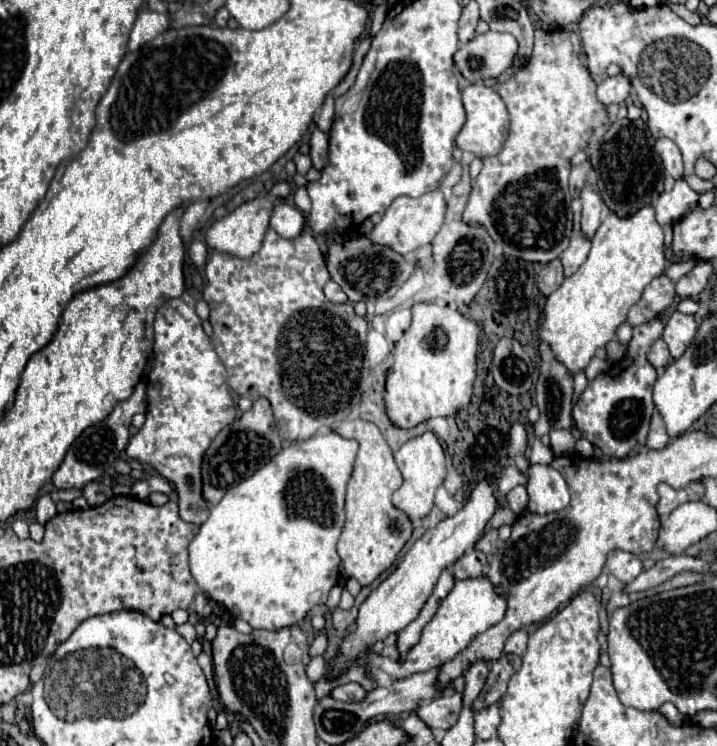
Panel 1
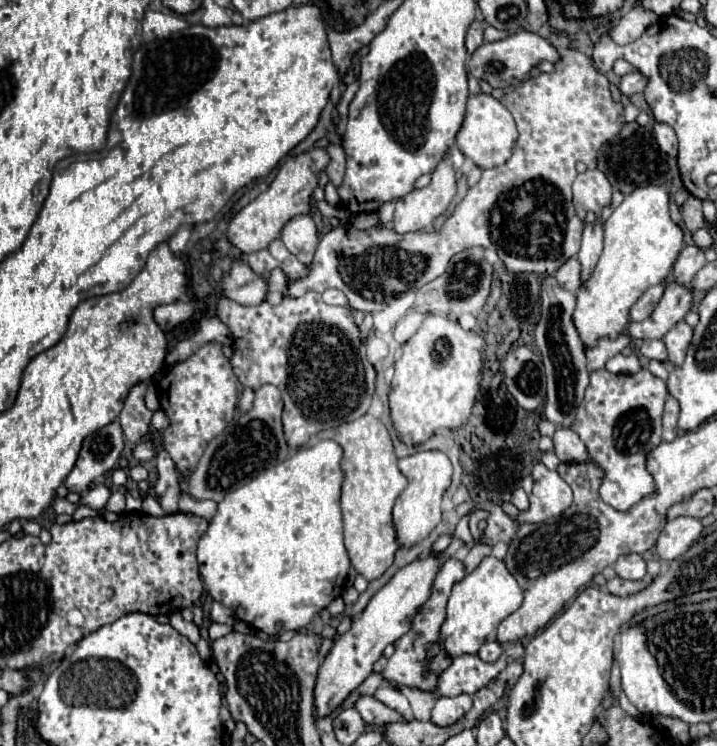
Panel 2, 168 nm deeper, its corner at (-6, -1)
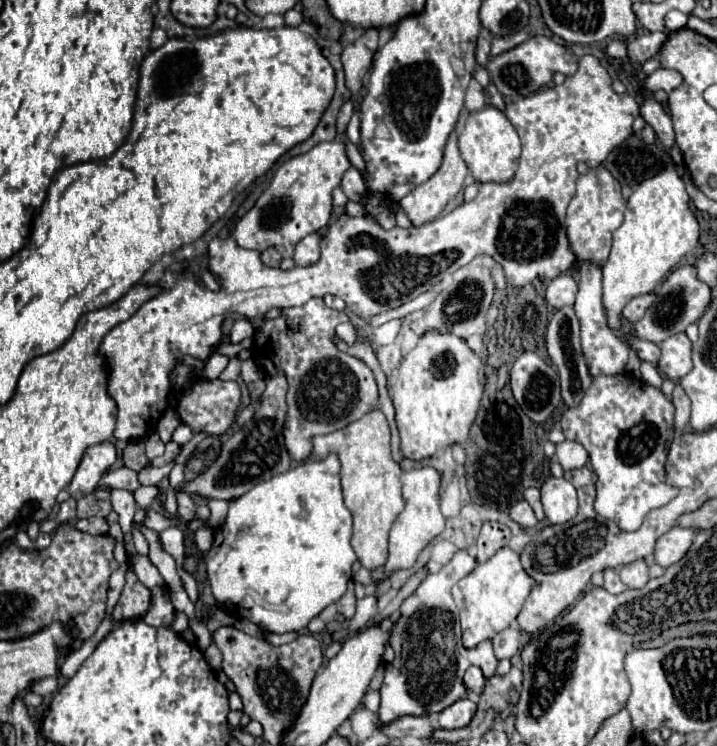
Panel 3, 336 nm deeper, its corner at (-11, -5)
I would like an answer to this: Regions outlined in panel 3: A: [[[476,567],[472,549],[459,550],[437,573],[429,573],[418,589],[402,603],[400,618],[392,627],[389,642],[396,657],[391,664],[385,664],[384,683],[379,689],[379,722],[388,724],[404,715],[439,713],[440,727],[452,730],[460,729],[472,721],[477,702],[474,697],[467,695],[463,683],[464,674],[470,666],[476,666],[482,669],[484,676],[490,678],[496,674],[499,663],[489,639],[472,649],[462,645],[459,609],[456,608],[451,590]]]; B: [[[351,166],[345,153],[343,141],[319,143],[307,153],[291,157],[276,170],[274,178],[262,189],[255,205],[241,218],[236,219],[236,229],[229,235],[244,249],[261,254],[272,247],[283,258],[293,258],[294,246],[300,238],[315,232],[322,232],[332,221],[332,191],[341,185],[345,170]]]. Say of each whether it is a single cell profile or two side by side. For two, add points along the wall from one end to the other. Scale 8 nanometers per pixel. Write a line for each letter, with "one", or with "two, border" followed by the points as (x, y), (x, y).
A: two, border (466, 695), (462, 695), (438, 712)
B: one

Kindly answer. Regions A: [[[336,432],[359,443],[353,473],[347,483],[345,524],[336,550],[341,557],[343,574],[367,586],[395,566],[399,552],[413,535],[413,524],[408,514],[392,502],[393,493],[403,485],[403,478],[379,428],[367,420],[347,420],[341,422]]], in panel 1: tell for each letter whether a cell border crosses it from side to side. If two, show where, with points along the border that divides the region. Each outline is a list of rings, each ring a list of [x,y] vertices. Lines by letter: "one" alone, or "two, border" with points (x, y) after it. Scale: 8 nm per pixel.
A: one

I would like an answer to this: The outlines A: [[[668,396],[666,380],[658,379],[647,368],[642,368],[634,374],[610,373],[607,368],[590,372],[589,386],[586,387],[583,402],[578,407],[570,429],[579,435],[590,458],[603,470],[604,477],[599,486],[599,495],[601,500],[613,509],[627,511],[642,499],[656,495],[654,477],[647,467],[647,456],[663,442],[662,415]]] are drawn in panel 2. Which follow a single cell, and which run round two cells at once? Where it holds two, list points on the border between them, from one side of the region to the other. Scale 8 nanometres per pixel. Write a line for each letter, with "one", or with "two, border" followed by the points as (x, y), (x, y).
A: one

